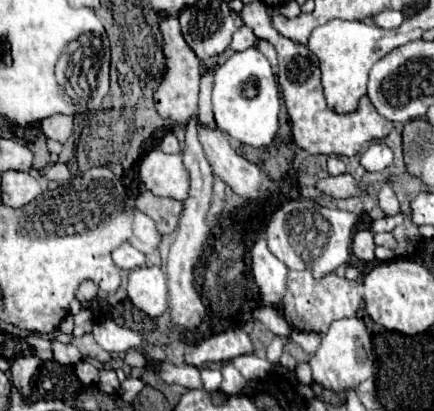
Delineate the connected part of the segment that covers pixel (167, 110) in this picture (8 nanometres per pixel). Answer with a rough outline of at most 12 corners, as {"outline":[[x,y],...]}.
{"outline":[[176,18],[160,20],[168,72],[154,98],[164,118],[196,112],[200,60]]}

